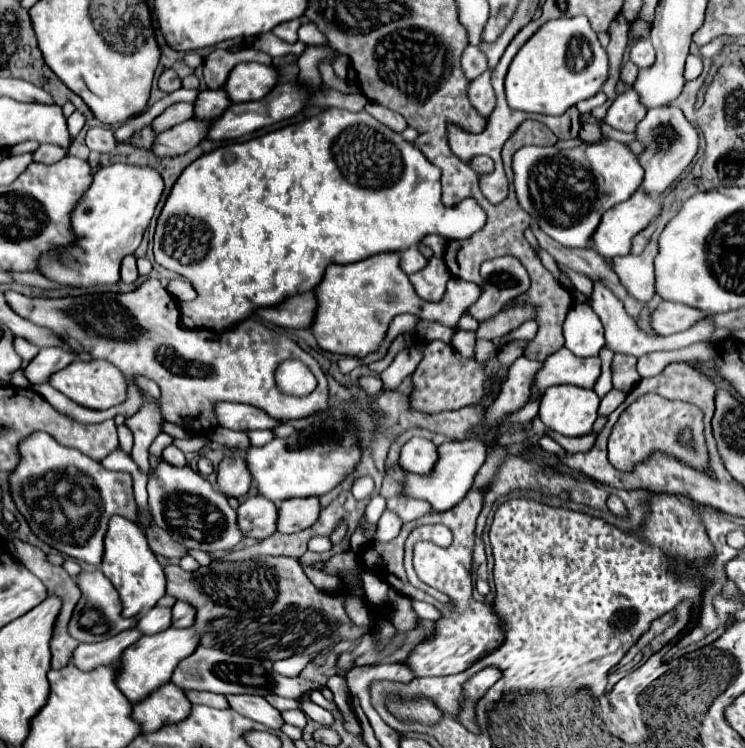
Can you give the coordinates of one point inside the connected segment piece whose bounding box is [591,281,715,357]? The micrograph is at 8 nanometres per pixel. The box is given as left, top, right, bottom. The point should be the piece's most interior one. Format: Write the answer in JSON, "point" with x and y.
{"point":[623,336]}

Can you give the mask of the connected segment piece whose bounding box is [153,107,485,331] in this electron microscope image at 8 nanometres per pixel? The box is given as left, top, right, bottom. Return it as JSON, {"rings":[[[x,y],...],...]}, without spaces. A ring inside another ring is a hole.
{"rings":[[[325,109],[323,113],[305,119],[303,123],[293,123],[287,127],[281,127],[277,131],[265,133],[261,137],[255,137],[245,143],[231,143],[217,147],[211,153],[205,153],[201,159],[195,159],[177,179],[177,183],[171,189],[171,195],[167,197],[167,203],[157,219],[157,231],[155,231],[155,261],[185,277],[195,289],[197,289],[197,299],[190,302],[181,302],[180,311],[183,315],[191,317],[197,327],[201,329],[211,329],[211,331],[221,331],[221,329],[231,329],[231,325],[237,325],[239,321],[245,321],[251,317],[257,309],[261,307],[271,307],[283,303],[287,297],[297,295],[297,293],[307,293],[313,291],[321,281],[327,265],[331,263],[357,263],[361,259],[367,259],[375,253],[385,253],[385,251],[405,251],[411,245],[417,245],[425,235],[437,233],[443,235],[445,239],[467,239],[471,237],[477,229],[483,227],[485,223],[485,211],[477,205],[477,201],[472,197],[465,198],[455,207],[446,208],[441,203],[441,171],[431,165],[423,153],[413,145],[407,143],[399,133],[387,129],[381,125],[377,119],[373,119],[367,111],[351,113],[345,109]],[[173,215],[187,215],[193,221],[173,221]]]}

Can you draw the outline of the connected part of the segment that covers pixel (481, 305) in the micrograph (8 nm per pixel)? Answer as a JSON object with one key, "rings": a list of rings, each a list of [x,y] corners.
{"rings":[[[511,255],[489,259],[481,265],[483,293],[467,309],[475,319],[483,321],[499,313],[509,301],[527,293],[531,281],[519,259]]]}

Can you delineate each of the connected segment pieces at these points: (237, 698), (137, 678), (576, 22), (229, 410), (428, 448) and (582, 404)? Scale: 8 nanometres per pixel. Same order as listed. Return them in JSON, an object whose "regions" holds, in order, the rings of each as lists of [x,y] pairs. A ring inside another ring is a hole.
{"regions":[[[[227,695],[231,709],[241,713],[243,717],[249,717],[257,723],[263,723],[269,729],[281,729],[283,717],[281,713],[263,697],[257,695]]],[[[169,627],[165,633],[157,635],[145,635],[137,641],[137,645],[129,647],[121,657],[121,675],[117,681],[117,687],[131,699],[133,703],[139,703],[147,695],[151,695],[157,687],[167,683],[171,679],[171,673],[175,671],[175,665],[183,661],[183,657],[189,657],[199,647],[199,633],[195,629],[177,629]]],[[[563,17],[547,21],[539,27],[537,33],[529,37],[529,41],[519,49],[515,59],[509,65],[505,77],[505,93],[509,107],[521,107],[527,113],[543,113],[543,115],[563,115],[569,107],[577,105],[583,99],[589,99],[599,93],[601,85],[607,81],[609,61],[605,49],[597,41],[597,33],[591,29],[589,19],[579,17]],[[573,37],[583,37],[593,51],[593,59],[587,63],[583,71],[571,71],[567,67],[567,51],[569,41]]],[[[215,403],[215,417],[217,425],[233,431],[251,431],[251,429],[273,429],[279,425],[277,419],[269,417],[267,413],[259,411],[257,407],[243,405],[243,403]]],[[[411,437],[401,447],[397,465],[403,471],[415,473],[415,475],[427,475],[431,473],[431,467],[435,467],[437,459],[439,459],[439,453],[433,441],[423,439],[423,437]]],[[[553,385],[545,389],[539,417],[555,433],[561,433],[567,437],[581,437],[591,433],[593,423],[597,419],[597,409],[599,409],[599,397],[593,389],[579,389],[575,385]]]]}

